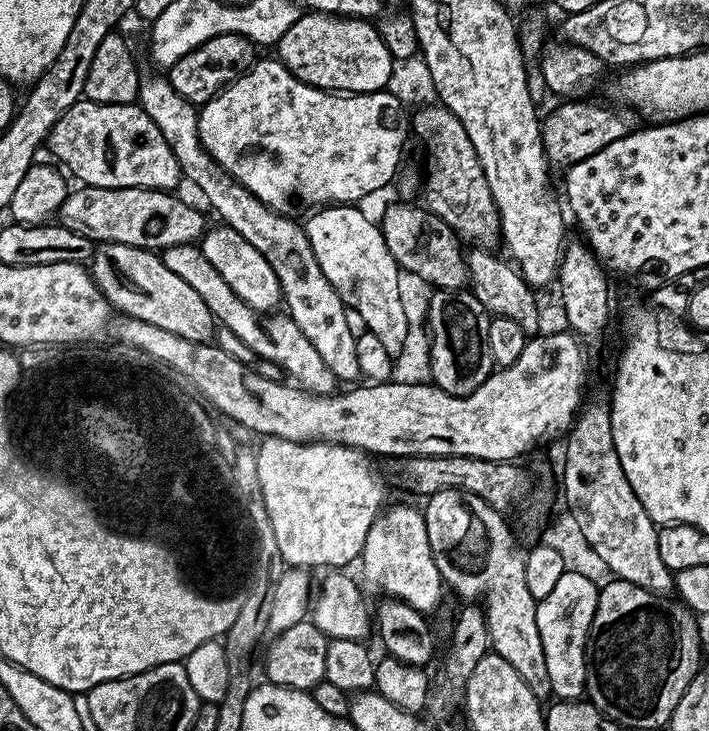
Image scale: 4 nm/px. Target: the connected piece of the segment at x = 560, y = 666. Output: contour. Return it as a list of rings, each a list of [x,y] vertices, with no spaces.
[[[566,570],[562,578],[554,585],[554,590],[546,594],[546,598],[538,601],[536,613],[538,614],[538,634],[542,634],[542,650],[546,650],[546,674],[550,674],[552,696],[556,700],[578,700],[585,695],[588,683],[588,631],[594,618],[598,584],[580,572]]]

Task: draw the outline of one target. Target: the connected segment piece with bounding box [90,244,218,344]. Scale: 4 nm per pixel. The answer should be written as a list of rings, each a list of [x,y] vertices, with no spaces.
[[[100,244],[93,251],[90,271],[96,289],[117,313],[150,322],[150,326],[162,326],[162,330],[170,330],[178,338],[190,338],[199,344],[213,339],[218,327],[216,317],[201,296],[166,267],[155,251],[125,244]]]

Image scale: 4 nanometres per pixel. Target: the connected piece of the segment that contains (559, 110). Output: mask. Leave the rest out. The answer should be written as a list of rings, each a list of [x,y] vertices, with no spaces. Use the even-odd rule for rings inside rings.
[[[572,98],[557,104],[560,105],[542,120],[544,152],[552,166],[582,162],[590,154],[598,154],[598,150],[610,146],[610,142],[618,142],[618,138],[630,135],[638,127],[637,113],[627,106],[607,108],[604,104],[591,104],[588,98]]]

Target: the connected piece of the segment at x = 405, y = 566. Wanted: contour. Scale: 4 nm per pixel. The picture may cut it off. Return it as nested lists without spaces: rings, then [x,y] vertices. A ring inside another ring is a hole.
[[[400,504],[397,508],[385,507],[366,534],[364,550],[360,553],[359,567],[364,567],[363,583],[384,592],[385,597],[401,600],[414,610],[431,614],[440,604],[442,581],[438,566],[434,566],[434,554],[430,550],[430,538],[426,538],[426,522],[419,507]]]

